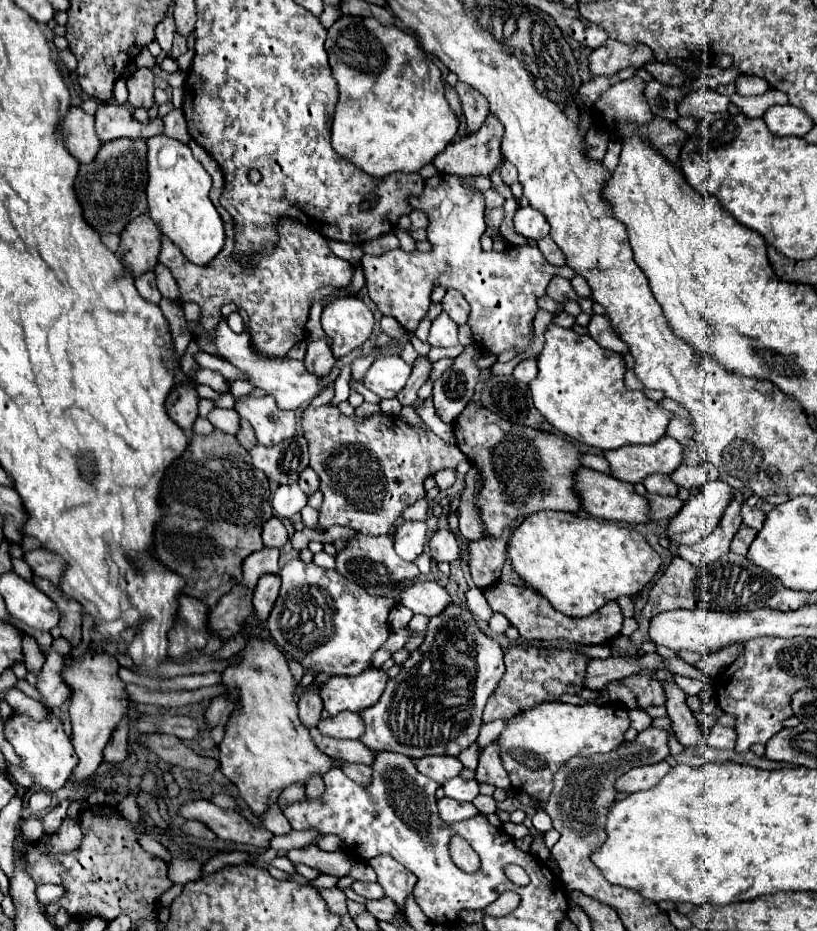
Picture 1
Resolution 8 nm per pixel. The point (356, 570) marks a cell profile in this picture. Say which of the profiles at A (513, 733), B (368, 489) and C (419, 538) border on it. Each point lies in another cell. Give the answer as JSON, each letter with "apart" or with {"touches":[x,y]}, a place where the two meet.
{"A":"apart","B":{"touches":[370,534]},"C":{"touches":[397,553]}}

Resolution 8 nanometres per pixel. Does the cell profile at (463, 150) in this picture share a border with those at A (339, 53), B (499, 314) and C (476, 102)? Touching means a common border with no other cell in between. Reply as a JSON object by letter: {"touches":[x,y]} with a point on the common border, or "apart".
{"A":{"touches":[443,149]},"B":{"touches":[450,173]},"C":{"touches":[480,128]}}

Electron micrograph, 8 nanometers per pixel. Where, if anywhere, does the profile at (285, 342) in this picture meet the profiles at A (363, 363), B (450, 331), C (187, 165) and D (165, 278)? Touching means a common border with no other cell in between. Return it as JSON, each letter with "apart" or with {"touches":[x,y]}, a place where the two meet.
{"A":"apart","B":"apart","C":{"touches":[190,260]},"D":{"touches":[173,278]}}

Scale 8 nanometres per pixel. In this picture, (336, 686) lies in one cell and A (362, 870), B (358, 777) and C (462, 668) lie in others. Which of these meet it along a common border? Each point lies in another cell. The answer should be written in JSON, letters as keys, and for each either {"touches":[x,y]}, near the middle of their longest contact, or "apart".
{"A":"apart","B":"apart","C":{"touches":[379,697]}}

